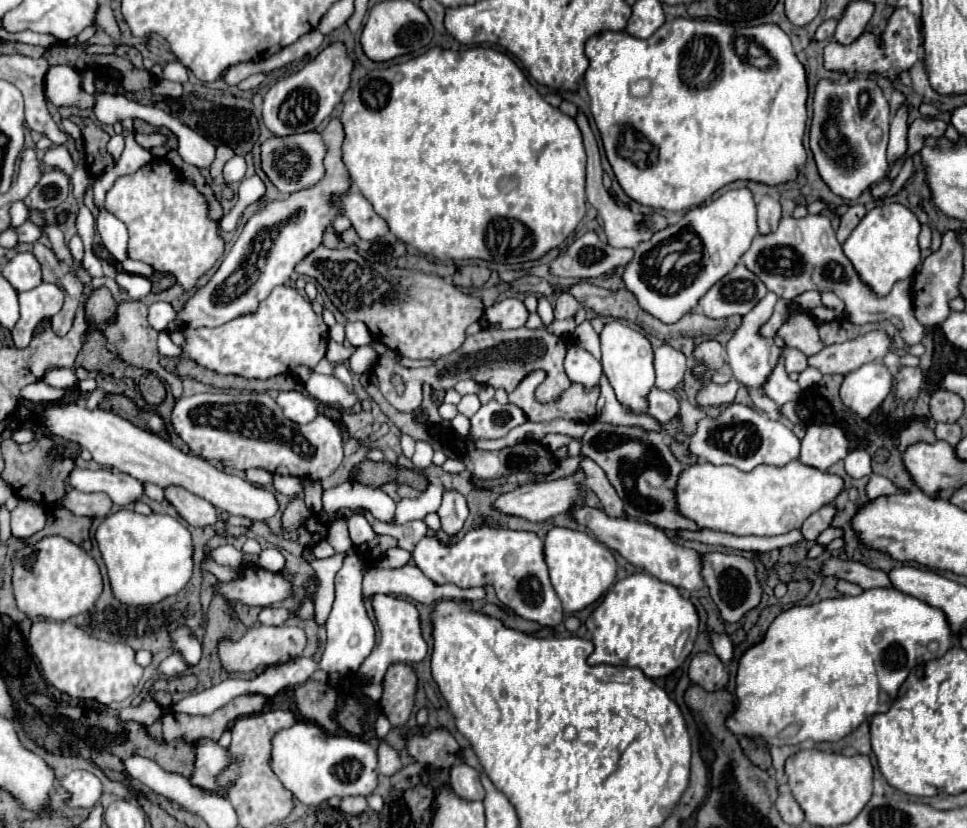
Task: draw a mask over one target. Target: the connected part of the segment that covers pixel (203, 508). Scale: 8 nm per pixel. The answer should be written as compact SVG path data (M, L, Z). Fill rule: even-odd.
M167 487L165 495L169 503L177 509L177 513L193 527L207 527L219 521L217 509L191 491L185 491L181 487Z

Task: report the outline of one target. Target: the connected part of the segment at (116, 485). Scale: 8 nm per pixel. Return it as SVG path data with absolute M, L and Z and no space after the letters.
M75 467L75 471L69 475L69 485L85 493L103 491L115 505L135 503L144 495L143 483L124 473L113 473L111 469L89 471Z

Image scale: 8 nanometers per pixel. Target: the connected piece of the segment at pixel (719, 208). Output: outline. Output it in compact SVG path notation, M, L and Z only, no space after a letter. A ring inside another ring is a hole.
M725 191L713 203L705 203L687 211L679 223L657 231L647 241L641 241L635 247L633 259L623 267L621 279L625 289L637 297L639 307L645 313L663 323L677 323L683 315L693 311L699 299L719 279L723 279L723 275L735 269L757 233L755 201L751 191ZM671 251L681 253L681 257L667 275L661 275L659 265Z

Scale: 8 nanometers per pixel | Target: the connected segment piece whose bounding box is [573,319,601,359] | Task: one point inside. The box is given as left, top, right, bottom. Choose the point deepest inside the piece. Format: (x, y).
(584, 335)

